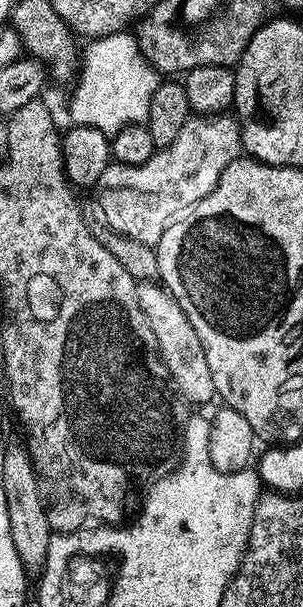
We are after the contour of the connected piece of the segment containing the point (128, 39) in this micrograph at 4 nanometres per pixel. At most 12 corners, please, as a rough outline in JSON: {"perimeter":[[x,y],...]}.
{"perimeter":[[129,32],[93,39],[73,125],[147,121],[159,73]]}

